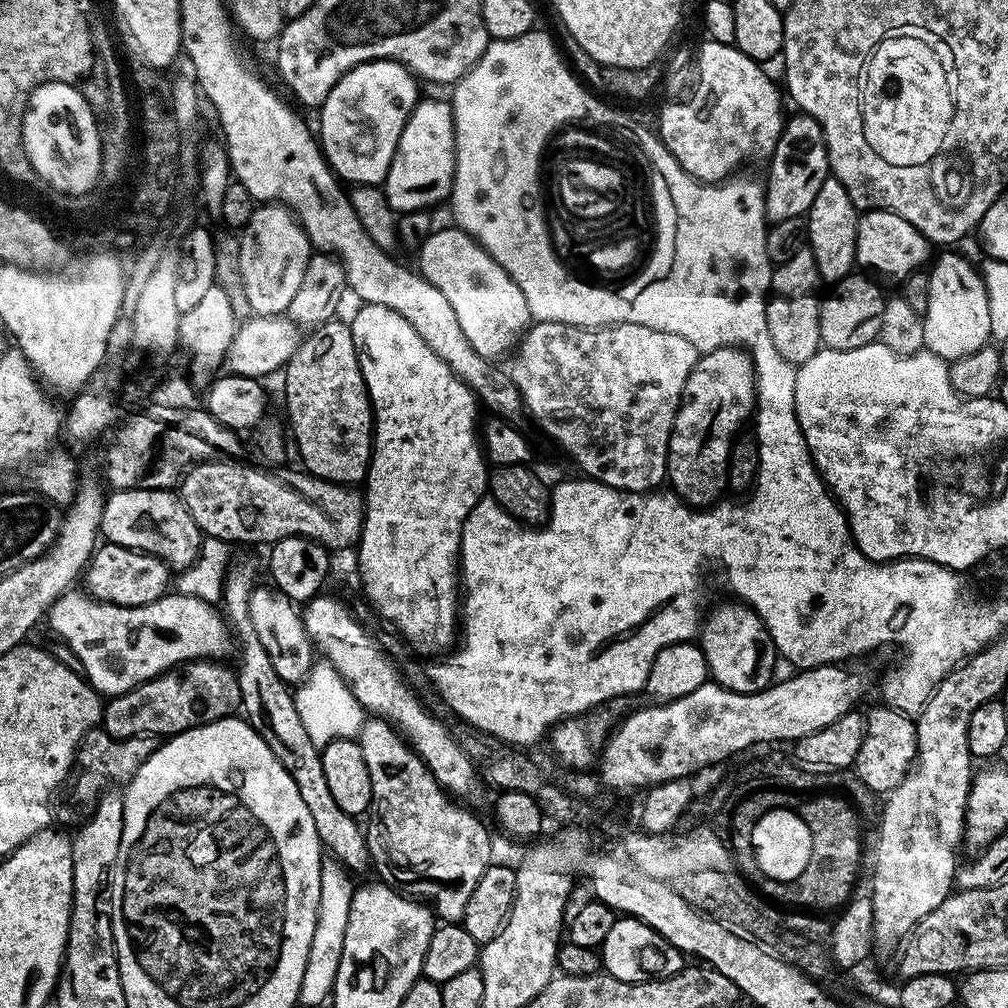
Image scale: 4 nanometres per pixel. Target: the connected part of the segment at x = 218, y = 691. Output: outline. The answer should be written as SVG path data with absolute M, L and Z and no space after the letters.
M186 660L175 668L168 669L153 680L131 688L120 696L111 697L102 708L102 727L106 734L114 739L138 738L139 736L155 736L167 738L176 736L188 728L197 728L215 720L224 720L228 716L237 715L241 711L238 678L227 663L218 660Z

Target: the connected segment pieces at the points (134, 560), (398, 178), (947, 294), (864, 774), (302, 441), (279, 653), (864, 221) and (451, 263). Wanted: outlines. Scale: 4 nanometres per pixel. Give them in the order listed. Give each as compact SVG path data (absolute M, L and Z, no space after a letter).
M104 542L92 553L92 559L82 573L82 584L88 595L93 596L95 600L133 608L154 602L165 595L170 588L168 575L168 565L157 556Z
M447 99L424 100L417 103L416 108L408 116L406 126L402 130L402 138L398 138L396 153L388 171L388 177L382 185L389 206L396 214L419 212L435 209L439 200L447 201L452 194L452 182L456 178L456 123L452 117L452 105Z
M956 250L941 252L944 253L941 254L940 261L936 265L933 263L928 272L928 305L922 314L924 346L927 351L951 362L958 358L966 358L966 354L974 354L974 350L989 343L990 311L981 269L976 264L972 265L970 261L963 260Z
M878 704L878 707L867 713L867 738L863 740L862 747L858 752L858 758L853 767L877 794L887 794L908 776L908 771L915 763L917 754L917 730L915 721L902 712L890 708L885 704Z
M333 318L320 325L312 336L301 343L300 349L283 369L284 404L288 407L288 424L300 451L303 471L311 476L329 480L335 484L356 486L367 477L368 464L372 461L372 403L364 389L364 379L358 366L356 347L351 327L340 318Z
M258 586L254 594L250 594L250 622L254 622L254 634L258 634L262 650L266 650L266 654L270 654L270 662L274 662L274 674L278 674L285 684L296 686L307 679L312 668L314 645L304 629L301 609L275 586L267 587Z
M868 210L859 217L856 264L877 277L885 276L886 279L897 280L897 282L907 280L909 274L921 271L929 263L928 251L930 245L927 238L914 226L910 226L906 218L898 214L883 210Z
M459 226L451 227L437 227L420 245L418 271L446 294L470 346L474 346L482 358L499 361L499 356L507 357L519 345L521 334L533 323L526 294L518 290L518 282L498 266L496 259L469 232L462 231Z

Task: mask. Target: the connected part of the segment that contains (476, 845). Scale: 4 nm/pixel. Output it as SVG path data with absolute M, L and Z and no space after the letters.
M365 719L364 725L360 727L358 743L362 758L366 758L366 770L370 770L372 821L368 828L366 824L366 837L371 863L374 871L380 875L377 877L401 896L411 896L413 900L429 905L441 921L463 921L466 902L470 902L470 894L474 894L478 878L482 878L482 874L494 860L487 826L470 809L463 808L468 806L457 802L444 791L432 771L422 762L420 755L387 720Z

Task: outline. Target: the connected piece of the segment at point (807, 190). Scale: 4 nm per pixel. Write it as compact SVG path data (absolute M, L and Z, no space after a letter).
M803 114L789 115L772 151L768 180L764 184L764 214L772 224L784 219L803 217L813 205L818 190L830 176L828 147L822 126L816 119Z

